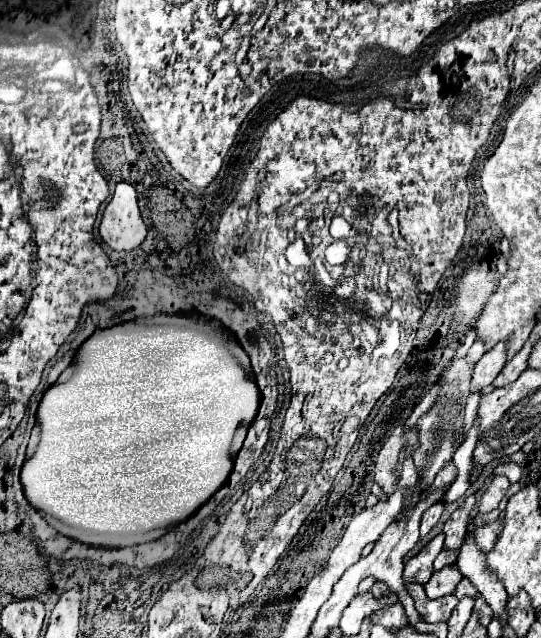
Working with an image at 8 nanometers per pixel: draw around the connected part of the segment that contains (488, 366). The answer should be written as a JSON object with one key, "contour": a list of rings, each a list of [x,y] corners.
{"contour":[[[500,342],[474,364],[470,392],[480,392],[484,386],[490,386],[504,368],[504,364],[506,364],[506,344]]]}

